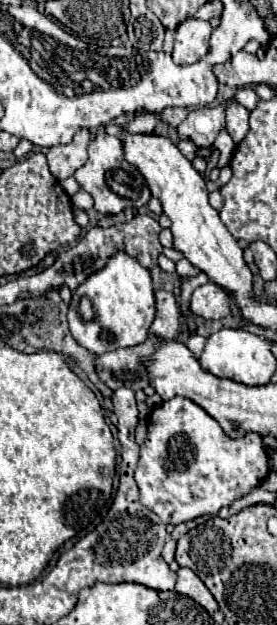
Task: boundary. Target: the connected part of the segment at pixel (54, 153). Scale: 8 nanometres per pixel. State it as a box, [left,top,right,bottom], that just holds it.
[47,129,91,181]

